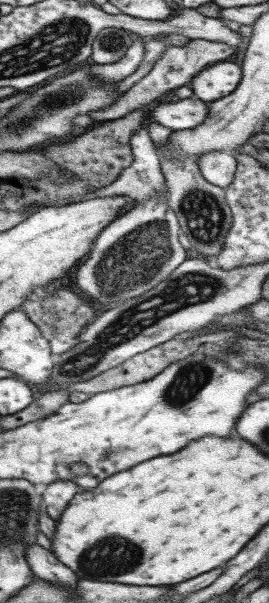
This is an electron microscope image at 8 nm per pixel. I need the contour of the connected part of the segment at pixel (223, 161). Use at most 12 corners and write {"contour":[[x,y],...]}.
{"contour":[[224,150],[198,156],[202,177],[226,188],[235,178],[237,161]]}

